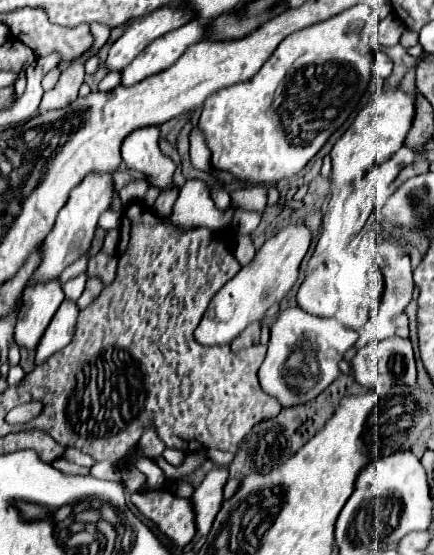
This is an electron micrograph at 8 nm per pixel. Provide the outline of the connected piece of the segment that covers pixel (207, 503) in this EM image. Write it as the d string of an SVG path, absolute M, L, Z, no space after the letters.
M227 467L224 469L211 469L203 483L195 489L195 493L189 497L193 511L195 511L195 527L197 535L205 537L211 529L211 523L223 503L223 485L227 481Z

